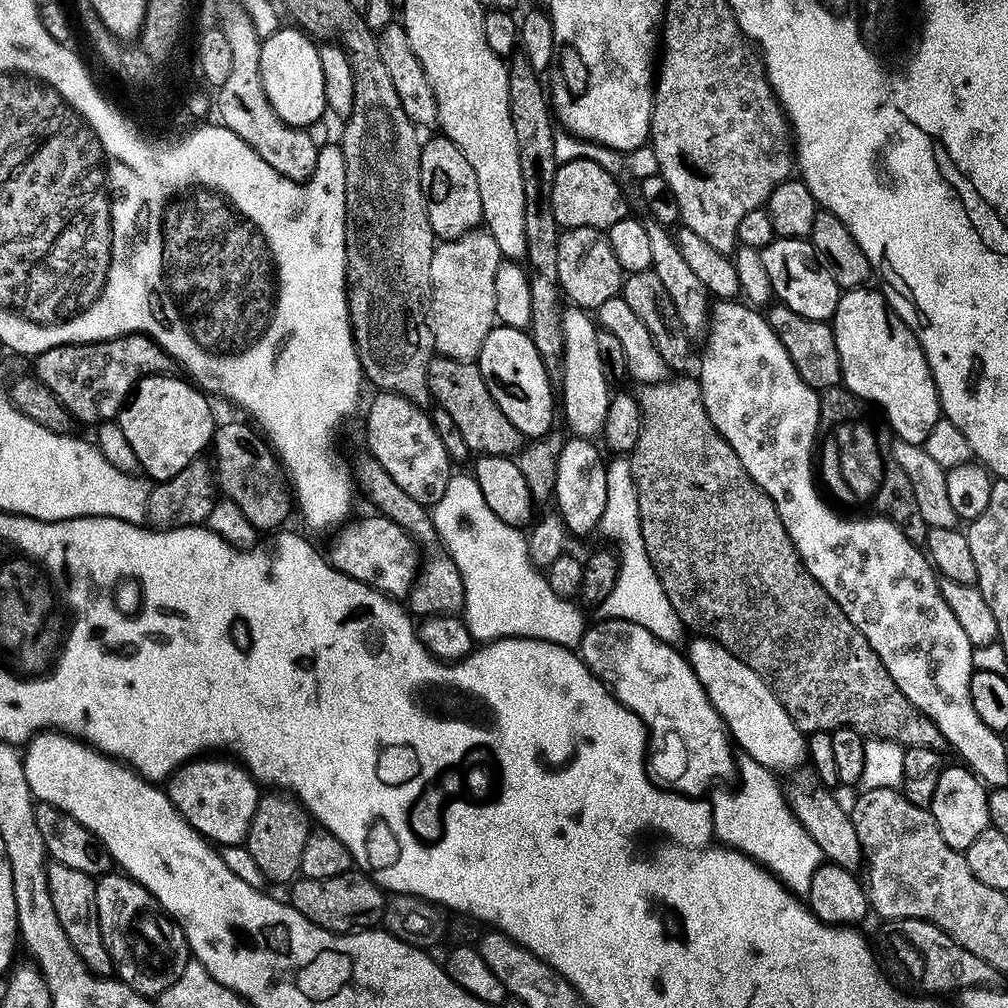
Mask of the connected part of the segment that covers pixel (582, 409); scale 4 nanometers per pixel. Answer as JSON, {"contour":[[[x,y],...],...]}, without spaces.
{"contour":[[[568,306],[561,311],[561,328],[564,339],[562,420],[564,416],[577,437],[596,438],[603,433],[610,399],[610,381],[602,370],[602,358],[598,358],[598,324],[585,309]]]}

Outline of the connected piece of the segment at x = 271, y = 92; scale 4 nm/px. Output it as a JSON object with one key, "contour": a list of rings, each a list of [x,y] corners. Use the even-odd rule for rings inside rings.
{"contour":[[[277,27],[276,31],[263,37],[260,46],[260,73],[262,86],[270,106],[286,122],[295,128],[307,129],[316,124],[326,112],[326,90],[322,78],[322,62],[317,41],[299,27]]]}

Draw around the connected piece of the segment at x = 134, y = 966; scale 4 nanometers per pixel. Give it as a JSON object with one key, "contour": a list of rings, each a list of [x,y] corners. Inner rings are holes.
{"contour":[[[113,870],[96,880],[96,917],[115,975],[138,994],[149,998],[158,998],[167,988],[174,986],[174,982],[182,978],[182,970],[186,970],[190,963],[188,943],[184,931],[178,926],[173,927],[172,936],[156,936],[153,940],[150,929],[139,932],[132,928],[132,924],[143,918],[144,912],[156,907],[153,896],[127,874]]]}

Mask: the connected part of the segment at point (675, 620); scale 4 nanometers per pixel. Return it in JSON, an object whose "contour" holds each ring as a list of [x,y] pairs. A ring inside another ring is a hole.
{"contour":[[[649,555],[644,556],[619,556],[618,574],[614,588],[610,594],[596,608],[599,619],[632,621],[636,625],[650,630],[660,641],[670,645],[679,643],[684,634],[684,627],[677,616],[677,612],[670,606],[670,600],[662,588],[661,580]]]}

